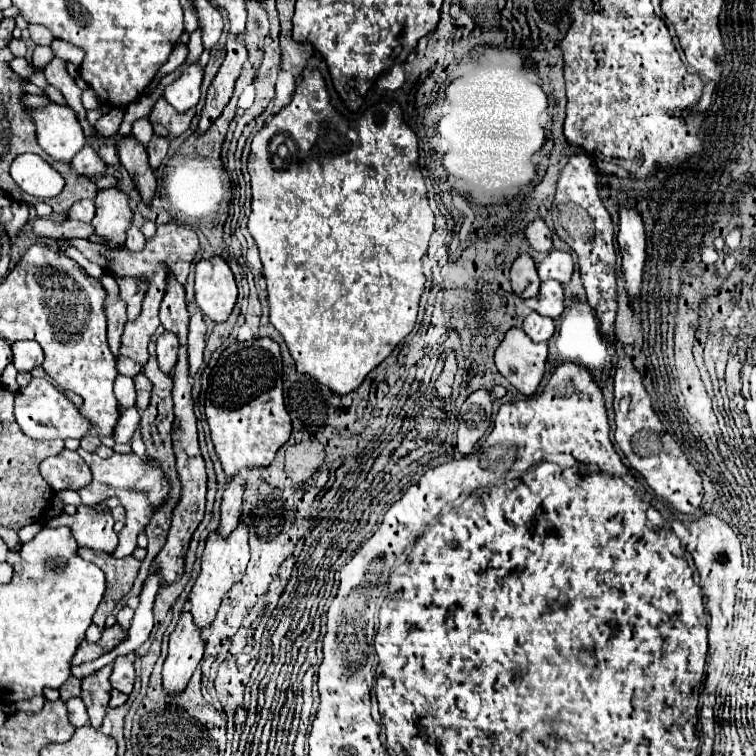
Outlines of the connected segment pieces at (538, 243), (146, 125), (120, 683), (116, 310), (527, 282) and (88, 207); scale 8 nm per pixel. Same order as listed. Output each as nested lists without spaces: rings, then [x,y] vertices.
[[[537,219],[537,221],[533,221],[529,227],[527,227],[527,239],[529,239],[529,243],[531,243],[531,247],[535,249],[535,251],[551,251],[551,231],[549,231],[549,227],[545,225],[545,221],[543,219]]]
[[[139,119],[132,125],[132,134],[139,143],[147,147],[147,143],[153,139],[155,131],[153,131],[153,125],[149,123],[149,119]]]
[[[117,657],[113,663],[113,673],[111,673],[111,685],[113,689],[121,693],[131,693],[135,683],[135,671],[133,671],[133,661],[129,657]]]
[[[117,301],[115,305],[107,305],[105,307],[105,317],[107,317],[107,339],[109,339],[109,347],[113,351],[115,357],[119,357],[117,349],[121,345],[121,333],[123,327],[127,323],[127,315],[125,315],[125,303]]]
[[[523,253],[515,259],[515,263],[511,267],[511,283],[513,283],[513,291],[517,295],[521,295],[523,299],[535,297],[539,293],[541,279],[537,275],[535,261],[529,253]]]
[[[81,199],[81,201],[77,201],[77,203],[71,205],[67,217],[83,221],[83,223],[91,223],[93,215],[95,215],[95,203],[91,199]]]

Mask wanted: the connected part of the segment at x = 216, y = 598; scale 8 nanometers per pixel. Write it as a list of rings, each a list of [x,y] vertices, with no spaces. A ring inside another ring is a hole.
[[[241,521],[227,537],[221,537],[219,531],[209,533],[209,537],[205,541],[205,551],[201,557],[201,573],[191,589],[191,595],[189,595],[189,601],[191,601],[189,611],[193,613],[199,627],[205,627],[215,619],[215,613],[219,609],[223,595],[243,577],[245,567],[249,563],[249,557],[251,557],[251,551],[249,551],[249,527],[247,527],[247,523]]]

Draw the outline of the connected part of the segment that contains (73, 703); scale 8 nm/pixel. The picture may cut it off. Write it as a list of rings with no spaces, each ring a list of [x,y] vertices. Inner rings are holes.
[[[71,697],[67,701],[67,707],[69,707],[69,719],[73,721],[75,727],[83,727],[85,723],[89,723],[89,715],[87,715],[87,709],[85,709],[81,697]]]

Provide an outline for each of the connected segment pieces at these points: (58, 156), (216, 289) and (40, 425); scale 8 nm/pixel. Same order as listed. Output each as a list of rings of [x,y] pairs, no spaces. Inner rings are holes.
[[[51,103],[45,109],[31,109],[37,125],[39,145],[55,161],[71,161],[83,147],[85,135],[71,107]]]
[[[219,255],[201,259],[195,265],[195,301],[215,323],[225,321],[237,301],[235,275]]]
[[[33,377],[31,383],[17,391],[15,395],[15,419],[21,431],[31,439],[83,439],[89,435],[93,423],[81,415],[81,411],[47,379]]]

